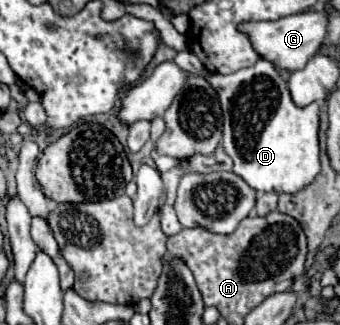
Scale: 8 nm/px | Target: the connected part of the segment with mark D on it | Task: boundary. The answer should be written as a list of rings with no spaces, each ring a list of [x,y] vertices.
[[[259,60],[255,62],[253,66],[249,68],[241,68],[233,74],[209,74],[209,72],[203,72],[205,78],[209,78],[209,84],[217,90],[219,94],[219,102],[221,102],[221,110],[223,110],[223,146],[225,146],[225,154],[229,154],[229,158],[233,158],[233,172],[237,176],[241,176],[251,188],[255,188],[257,192],[287,192],[287,194],[293,194],[301,188],[305,188],[317,174],[319,174],[319,106],[317,104],[309,104],[305,108],[299,108],[293,104],[291,100],[291,94],[289,94],[289,88],[287,88],[287,82],[283,80],[281,76],[281,70],[269,62],[269,60]]]

